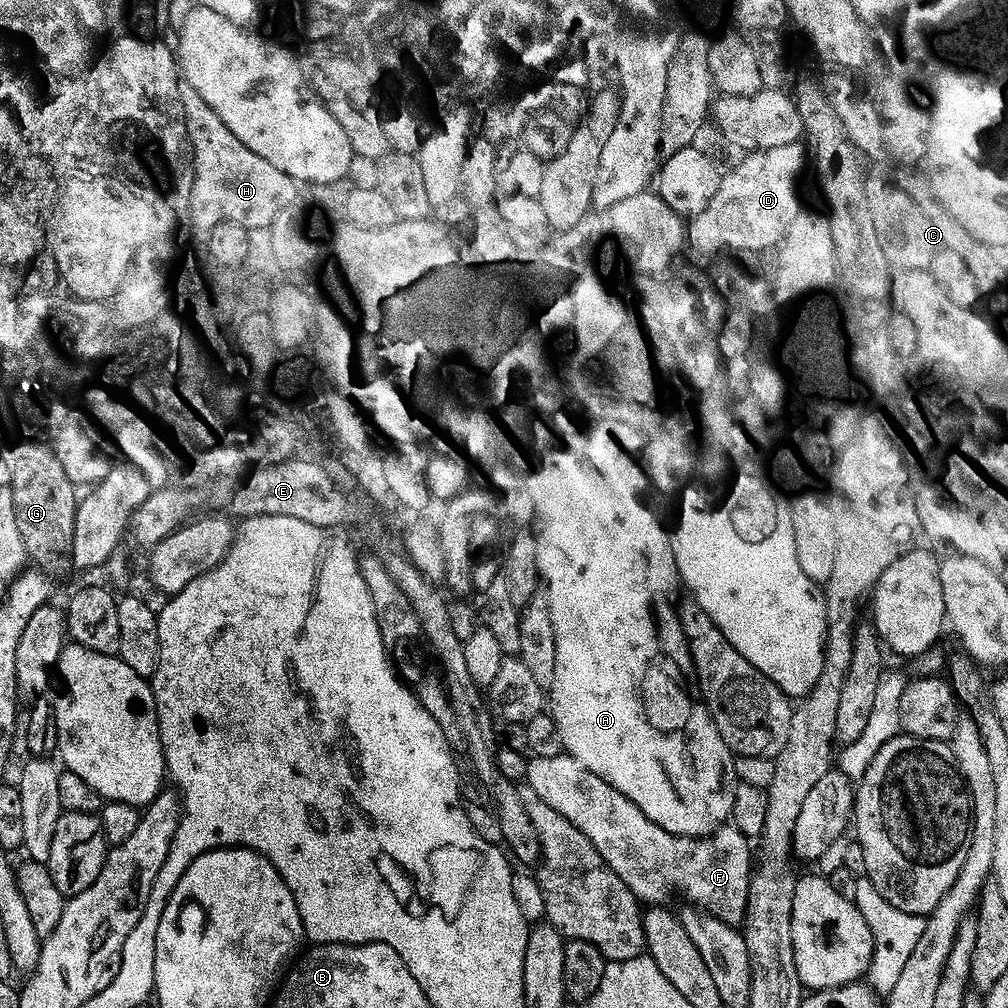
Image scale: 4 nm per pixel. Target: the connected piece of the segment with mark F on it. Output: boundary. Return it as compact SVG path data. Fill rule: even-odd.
M561 754L554 758L542 758L532 756L528 760L528 775L526 782L546 802L566 818L602 854L606 866L626 882L626 886L636 895L636 899L648 906L664 906L667 901L677 892L680 896L685 896L689 905L695 906L701 912L708 912L714 918L718 918L726 924L733 926L743 925L744 911L748 905L748 878L752 875L754 867L754 852L748 849L749 837L743 836L732 827L731 823L725 822L709 836L679 836L673 832L668 832L662 826L658 826L645 812L638 810L626 794L614 790L598 774L582 767L575 758L567 754Z

